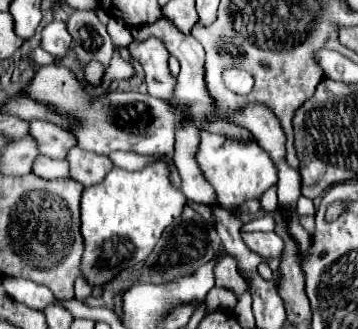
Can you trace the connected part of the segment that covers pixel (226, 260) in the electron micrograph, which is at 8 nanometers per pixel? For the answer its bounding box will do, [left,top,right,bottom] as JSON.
[215,249,247,297]

